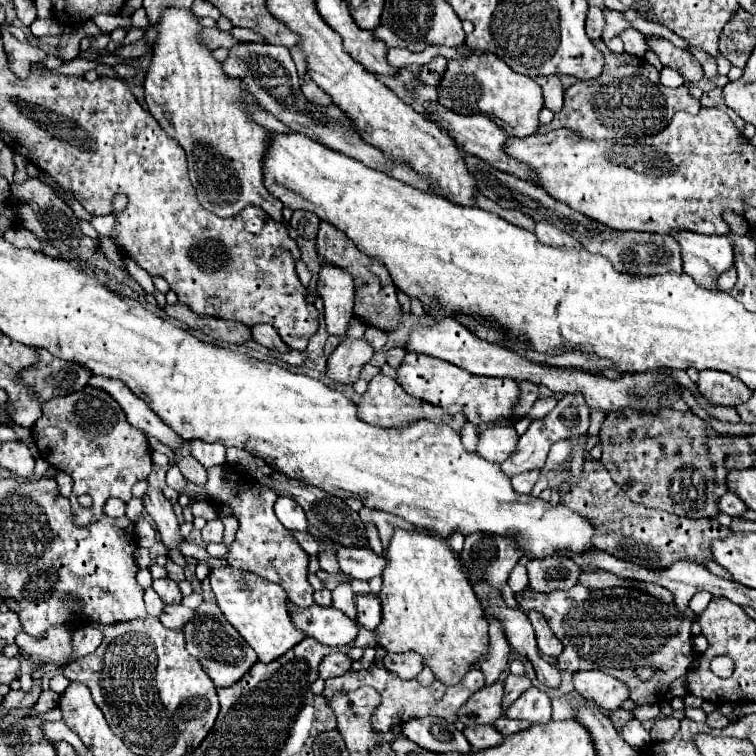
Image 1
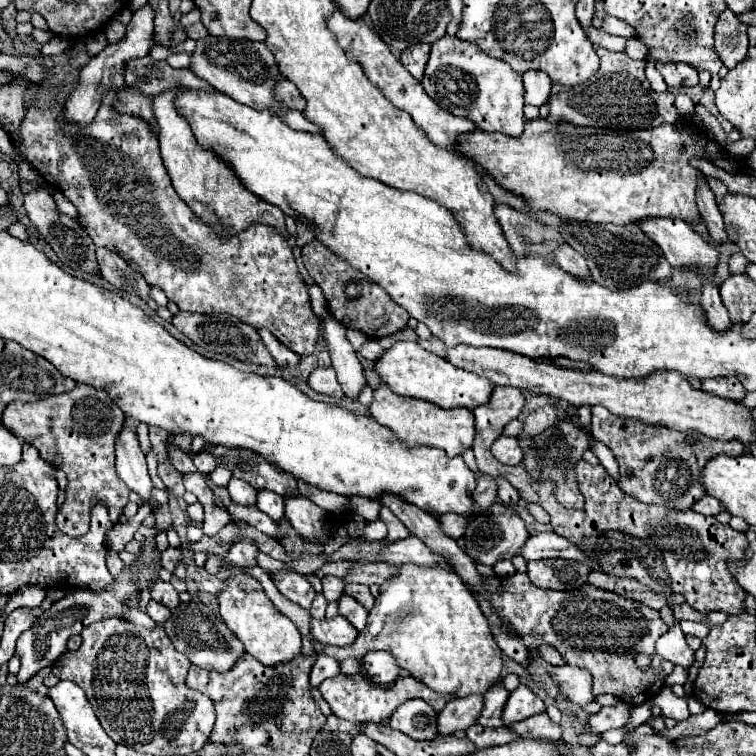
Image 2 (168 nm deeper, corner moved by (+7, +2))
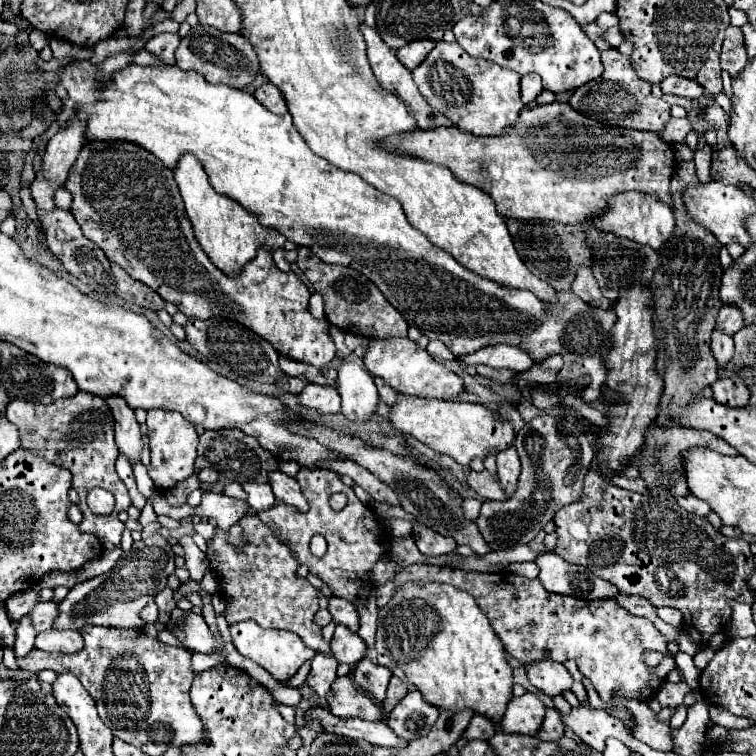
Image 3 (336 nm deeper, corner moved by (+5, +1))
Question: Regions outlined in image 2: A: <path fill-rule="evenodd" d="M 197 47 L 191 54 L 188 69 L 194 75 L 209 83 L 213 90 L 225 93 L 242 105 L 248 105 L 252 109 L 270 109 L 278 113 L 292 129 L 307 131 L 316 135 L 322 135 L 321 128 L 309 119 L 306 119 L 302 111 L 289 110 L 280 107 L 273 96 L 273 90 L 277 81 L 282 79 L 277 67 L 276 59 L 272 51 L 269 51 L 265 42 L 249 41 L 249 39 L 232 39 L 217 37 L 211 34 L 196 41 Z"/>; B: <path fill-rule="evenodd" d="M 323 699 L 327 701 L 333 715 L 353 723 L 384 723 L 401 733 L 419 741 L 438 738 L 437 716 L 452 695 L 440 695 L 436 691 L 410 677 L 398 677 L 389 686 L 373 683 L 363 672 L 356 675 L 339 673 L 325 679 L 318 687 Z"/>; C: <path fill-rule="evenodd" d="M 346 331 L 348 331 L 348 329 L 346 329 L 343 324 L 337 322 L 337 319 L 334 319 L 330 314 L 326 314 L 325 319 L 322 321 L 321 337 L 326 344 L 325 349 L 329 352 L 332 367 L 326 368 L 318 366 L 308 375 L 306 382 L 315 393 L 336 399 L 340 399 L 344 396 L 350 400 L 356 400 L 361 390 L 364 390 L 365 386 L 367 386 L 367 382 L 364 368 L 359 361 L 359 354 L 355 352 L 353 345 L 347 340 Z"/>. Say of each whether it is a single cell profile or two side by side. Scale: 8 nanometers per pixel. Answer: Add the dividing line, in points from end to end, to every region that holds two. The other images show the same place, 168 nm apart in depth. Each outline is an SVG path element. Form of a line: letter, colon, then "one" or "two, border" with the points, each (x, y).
A: one
B: two, border (437, 714), (422, 698), (416, 697), (405, 700), (392, 713), (388, 721)
C: two, border (332, 367), (336, 381), (344, 395)

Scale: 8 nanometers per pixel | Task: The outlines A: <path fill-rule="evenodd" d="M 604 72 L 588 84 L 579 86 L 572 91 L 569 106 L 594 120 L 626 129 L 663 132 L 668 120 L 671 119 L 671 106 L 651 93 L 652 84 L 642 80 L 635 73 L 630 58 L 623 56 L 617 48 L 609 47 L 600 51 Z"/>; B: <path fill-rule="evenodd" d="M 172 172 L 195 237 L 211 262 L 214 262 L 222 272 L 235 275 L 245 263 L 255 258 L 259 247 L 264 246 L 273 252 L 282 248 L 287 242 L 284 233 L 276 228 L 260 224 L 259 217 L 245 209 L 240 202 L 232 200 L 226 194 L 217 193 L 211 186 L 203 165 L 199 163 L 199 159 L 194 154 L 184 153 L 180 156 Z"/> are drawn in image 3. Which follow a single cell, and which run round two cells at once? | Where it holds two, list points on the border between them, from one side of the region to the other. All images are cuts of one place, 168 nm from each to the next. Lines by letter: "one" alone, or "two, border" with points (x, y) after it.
A: one
B: one

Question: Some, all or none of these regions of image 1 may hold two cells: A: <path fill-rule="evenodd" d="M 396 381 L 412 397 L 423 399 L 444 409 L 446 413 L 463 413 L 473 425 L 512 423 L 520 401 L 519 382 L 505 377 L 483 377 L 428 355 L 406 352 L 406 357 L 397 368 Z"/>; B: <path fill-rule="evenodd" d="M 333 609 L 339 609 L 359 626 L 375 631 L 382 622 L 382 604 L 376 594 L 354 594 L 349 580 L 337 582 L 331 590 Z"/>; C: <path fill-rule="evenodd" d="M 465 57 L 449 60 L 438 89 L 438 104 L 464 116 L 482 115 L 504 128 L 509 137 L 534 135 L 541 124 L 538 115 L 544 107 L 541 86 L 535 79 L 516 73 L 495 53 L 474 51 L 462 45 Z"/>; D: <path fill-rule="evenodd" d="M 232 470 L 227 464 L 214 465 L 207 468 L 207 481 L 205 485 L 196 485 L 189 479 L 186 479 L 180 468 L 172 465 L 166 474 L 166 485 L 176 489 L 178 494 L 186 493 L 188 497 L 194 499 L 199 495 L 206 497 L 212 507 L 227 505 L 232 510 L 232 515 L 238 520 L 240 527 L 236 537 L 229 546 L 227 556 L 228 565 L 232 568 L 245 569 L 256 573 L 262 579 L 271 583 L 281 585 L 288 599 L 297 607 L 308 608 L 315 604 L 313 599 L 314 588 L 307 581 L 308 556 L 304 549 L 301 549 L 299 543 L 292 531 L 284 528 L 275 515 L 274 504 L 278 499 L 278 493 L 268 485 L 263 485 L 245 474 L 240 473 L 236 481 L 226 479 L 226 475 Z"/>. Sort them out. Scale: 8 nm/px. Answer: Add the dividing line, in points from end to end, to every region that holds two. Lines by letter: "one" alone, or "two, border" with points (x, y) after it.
A: one
B: two, border (355, 594), (354, 602), (357, 621)
C: one
D: one

